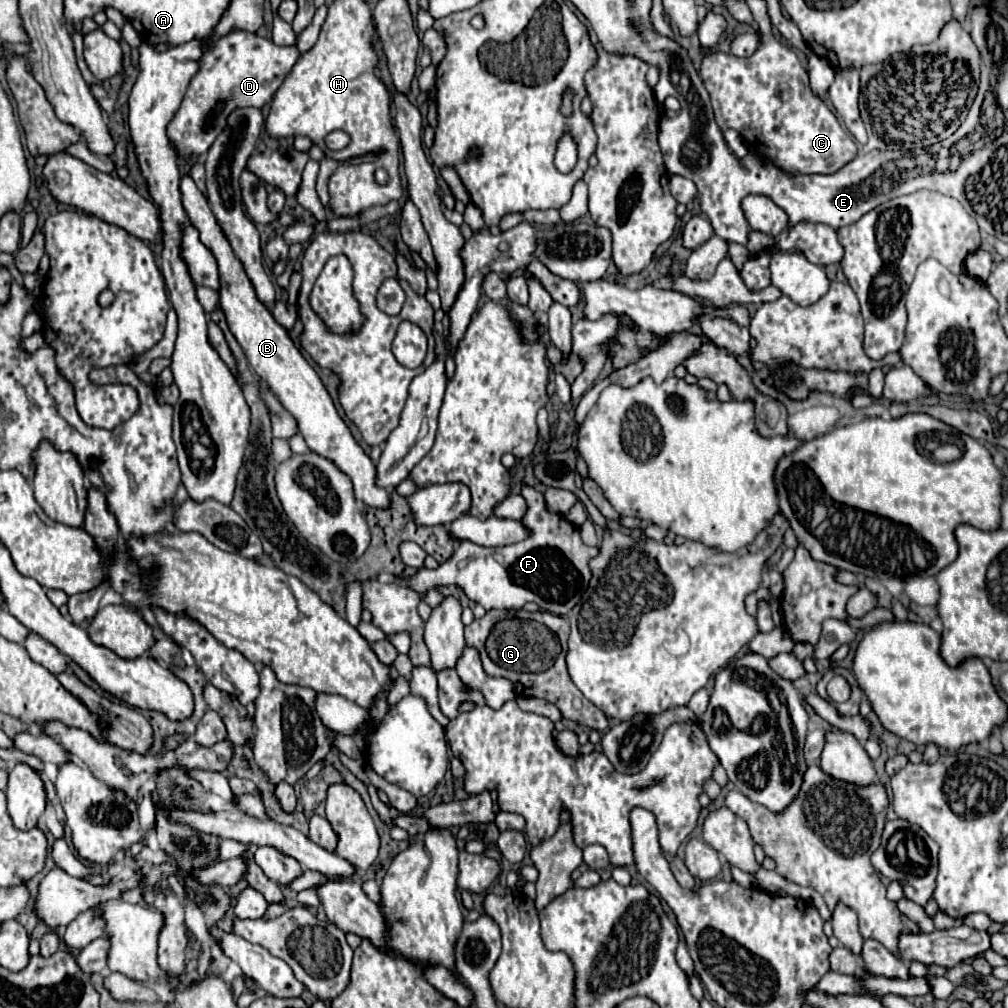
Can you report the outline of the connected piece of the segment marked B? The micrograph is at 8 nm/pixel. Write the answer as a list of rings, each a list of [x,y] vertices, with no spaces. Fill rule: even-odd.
[[[191,177],[181,179],[181,197],[183,197],[183,207],[189,215],[189,219],[199,229],[201,241],[213,251],[213,255],[219,263],[219,273],[221,273],[221,289],[219,289],[221,303],[219,305],[227,317],[227,325],[229,325],[231,333],[235,335],[235,339],[243,347],[253,371],[273,389],[273,393],[277,395],[281,405],[297,419],[299,431],[301,431],[305,443],[309,445],[309,449],[313,453],[333,461],[337,465],[337,469],[343,471],[351,479],[351,483],[355,487],[355,499],[359,499],[371,507],[389,505],[389,495],[385,493],[385,489],[375,485],[375,465],[371,463],[369,455],[357,445],[349,427],[337,415],[335,405],[333,405],[329,393],[325,391],[321,379],[317,377],[313,367],[303,359],[299,349],[293,345],[287,331],[273,319],[273,315],[265,309],[265,305],[261,305],[257,301],[257,295],[253,293],[253,285],[247,279],[241,261],[235,257],[213,211],[209,209],[207,199],[195,187]]]

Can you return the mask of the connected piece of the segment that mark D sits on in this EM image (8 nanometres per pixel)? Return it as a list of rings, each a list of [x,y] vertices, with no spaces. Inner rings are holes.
[[[231,31],[211,41],[199,59],[199,71],[191,77],[175,117],[167,125],[167,137],[175,143],[181,157],[185,157],[185,163],[193,155],[205,155],[211,149],[233,111],[245,107],[263,109],[283,85],[297,59],[297,47],[279,47],[247,31]]]

